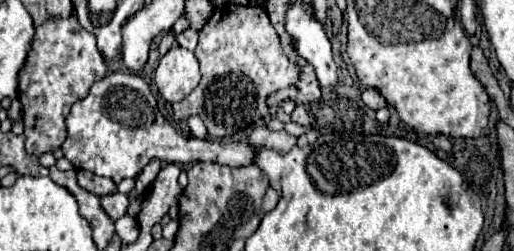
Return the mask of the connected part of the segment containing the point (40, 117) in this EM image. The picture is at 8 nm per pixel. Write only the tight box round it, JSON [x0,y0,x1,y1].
[19,17,107,155]

